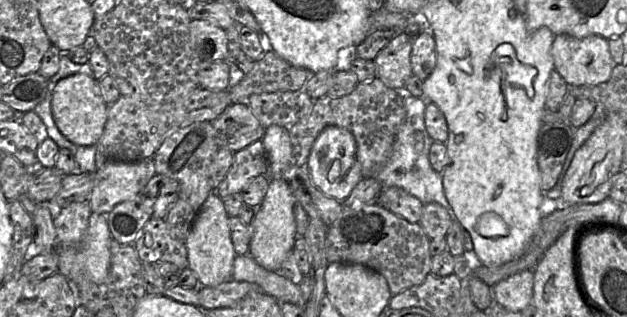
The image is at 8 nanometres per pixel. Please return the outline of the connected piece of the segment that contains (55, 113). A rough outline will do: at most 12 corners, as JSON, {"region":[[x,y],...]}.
{"region":[[99,80],[52,85],[52,116],[77,146],[98,144],[107,121]]}

